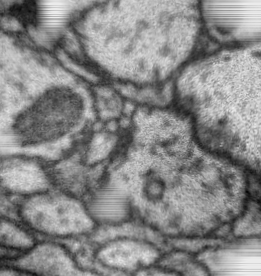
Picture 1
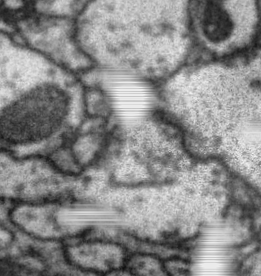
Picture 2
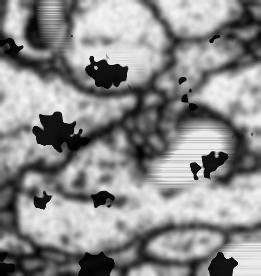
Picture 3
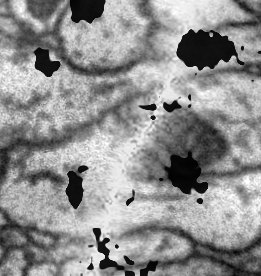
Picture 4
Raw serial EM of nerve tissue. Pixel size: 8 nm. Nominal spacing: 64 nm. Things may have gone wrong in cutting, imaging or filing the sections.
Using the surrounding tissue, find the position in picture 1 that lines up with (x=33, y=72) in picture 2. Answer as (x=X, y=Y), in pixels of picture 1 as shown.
(x=46, y=72)

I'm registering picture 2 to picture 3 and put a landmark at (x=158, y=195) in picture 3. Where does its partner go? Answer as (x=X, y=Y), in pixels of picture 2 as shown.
(x=86, y=175)

